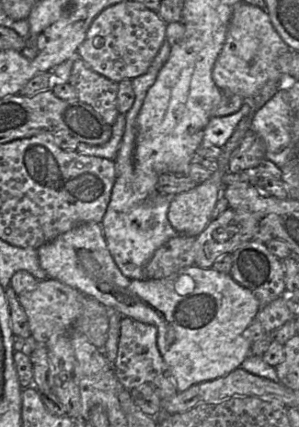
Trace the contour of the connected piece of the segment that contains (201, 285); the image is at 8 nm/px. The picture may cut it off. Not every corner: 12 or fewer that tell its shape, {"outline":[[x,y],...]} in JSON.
{"outline":[[101,225],[36,249],[48,278],[154,325],[178,392],[251,352],[256,296],[189,266],[125,277]]}

